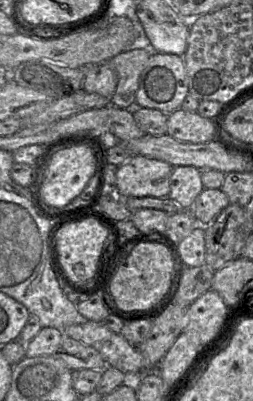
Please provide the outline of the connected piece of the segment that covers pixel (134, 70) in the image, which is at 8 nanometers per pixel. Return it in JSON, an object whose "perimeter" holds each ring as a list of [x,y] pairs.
{"perimeter":[[[151,49],[124,51],[107,62],[103,62],[109,63],[118,76],[117,87],[111,97],[111,105],[122,109],[133,109],[135,107],[140,75],[152,52],[157,51],[151,51]]]}

